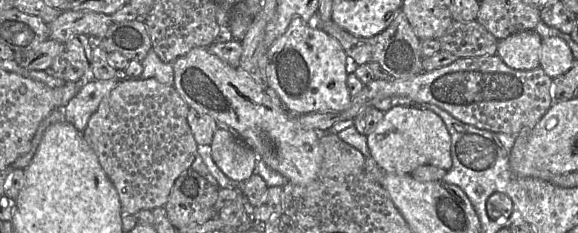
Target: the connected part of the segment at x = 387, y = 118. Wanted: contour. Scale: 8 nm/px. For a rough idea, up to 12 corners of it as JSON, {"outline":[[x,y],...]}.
{"outline":[[394,106],[367,135],[384,173],[448,171],[451,137],[433,111]]}

